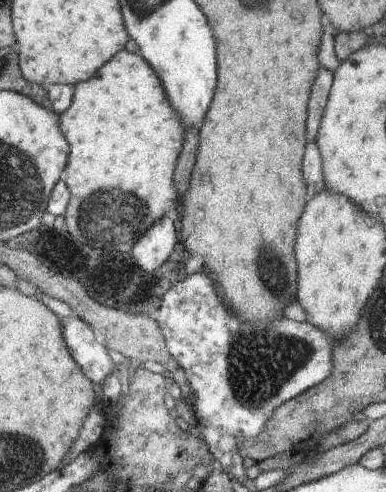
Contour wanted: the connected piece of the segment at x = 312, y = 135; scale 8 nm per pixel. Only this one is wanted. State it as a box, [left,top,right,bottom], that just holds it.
[306,66,333,141]

